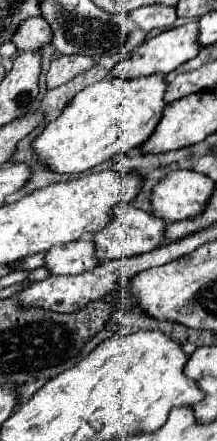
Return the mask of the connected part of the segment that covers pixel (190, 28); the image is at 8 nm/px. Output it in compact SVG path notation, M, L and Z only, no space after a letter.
M192 21L192 23L186 23L182 27L174 27L174 29L168 29L168 31L162 31L160 35L144 41L142 45L138 45L134 49L134 53L120 61L112 75L114 77L120 77L120 79L134 79L134 77L140 77L140 75L152 75L152 73L168 73L168 71L174 71L176 67L180 67L182 63L186 63L188 59L194 59L200 51L200 43L198 43L198 23Z

